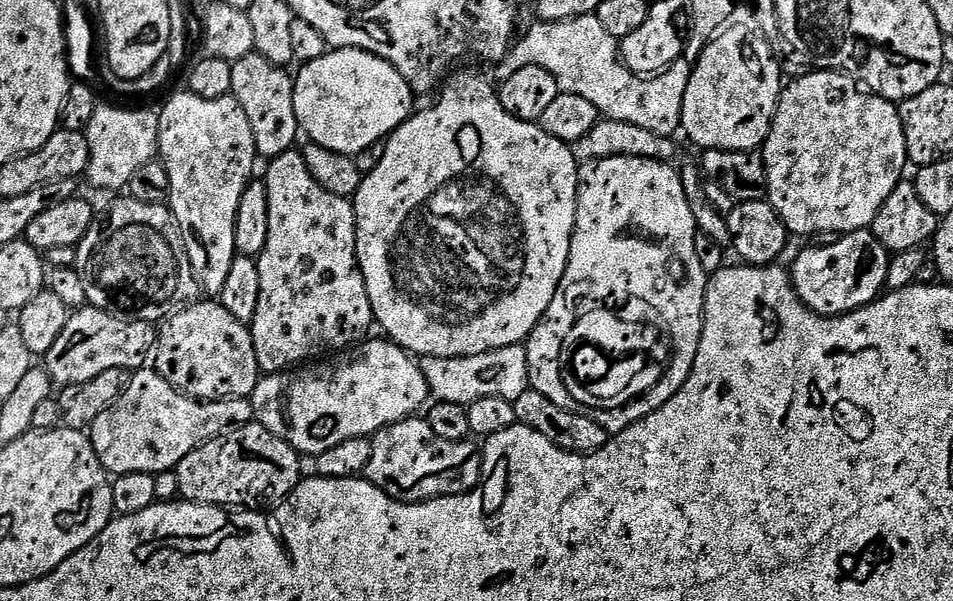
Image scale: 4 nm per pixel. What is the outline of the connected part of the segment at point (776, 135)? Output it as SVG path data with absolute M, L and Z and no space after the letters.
M811 70L805 76L800 76L792 85L785 87L780 93L780 101L776 104L776 117L772 120L772 128L764 139L762 155L766 166L766 178L768 179L768 191L766 199L772 208L780 215L782 222L788 228L789 233L800 236L812 236L815 232L836 232L832 234L847 234L850 232L862 232L871 229L878 210L890 198L894 186L901 183L904 172L904 164L909 163L906 150L906 134L902 126L900 109L893 101L884 100L881 96L865 90L853 77L835 70Z

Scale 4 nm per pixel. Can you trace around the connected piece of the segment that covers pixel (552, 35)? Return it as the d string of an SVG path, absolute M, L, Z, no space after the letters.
M594 14L587 16L575 16L572 20L550 20L547 22L536 22L536 25L517 39L512 47L508 49L507 56L495 65L495 79L502 81L514 70L522 70L522 66L538 66L550 74L558 82L561 92L569 92L578 98L586 98L600 111L601 117L617 120L618 122L631 122L633 126L642 126L642 130L654 130L659 136L675 137L681 131L682 106L686 98L686 86L692 77L693 65L687 64L687 59L681 58L669 66L665 72L658 72L654 76L637 76L624 65L620 58L618 41L610 34L602 22Z

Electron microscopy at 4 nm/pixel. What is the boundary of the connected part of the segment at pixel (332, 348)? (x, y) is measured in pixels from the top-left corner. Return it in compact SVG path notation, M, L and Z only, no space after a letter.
M301 151L283 152L281 156L271 157L267 164L268 173L263 173L262 179L268 195L268 233L266 234L266 244L256 260L260 293L258 294L257 309L254 310L254 318L250 327L252 330L252 341L254 342L254 354L258 358L260 371L264 374L271 374L283 372L291 369L293 366L303 365L305 362L315 361L317 358L323 357L320 356L323 352L339 353L341 350L363 341L369 335L368 327L373 327L374 317L372 314L372 303L366 290L366 282L363 274L360 273L360 264L356 261L356 215L352 209L352 200L346 196L330 194L330 190L322 190L322 186L318 186L318 182L314 182L314 178L304 162L304 155Z

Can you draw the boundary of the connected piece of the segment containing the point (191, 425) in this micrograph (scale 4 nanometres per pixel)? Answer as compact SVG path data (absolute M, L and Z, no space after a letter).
M136 370L131 373L122 395L105 412L98 414L90 429L90 439L102 466L113 477L135 472L171 473L180 465L182 458L186 458L186 454L193 452L198 445L214 439L215 436L222 436L233 428L251 424L253 420L251 399L194 400L190 396L183 396L154 370Z

